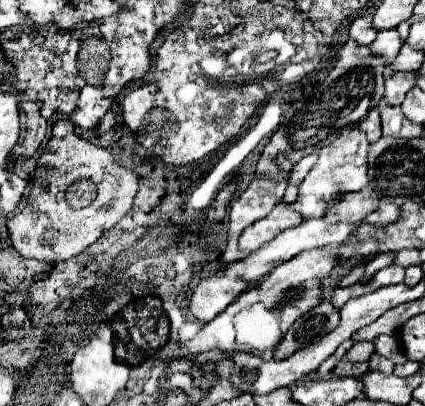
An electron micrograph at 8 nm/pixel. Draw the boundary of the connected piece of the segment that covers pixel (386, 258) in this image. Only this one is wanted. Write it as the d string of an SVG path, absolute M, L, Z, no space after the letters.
M389 251L385 253L380 253L375 257L373 257L373 259L371 259L371 261L369 261L369 263L367 263L365 266L363 279L372 277L379 270L392 264L394 262L395 255L396 255L396 252Z

